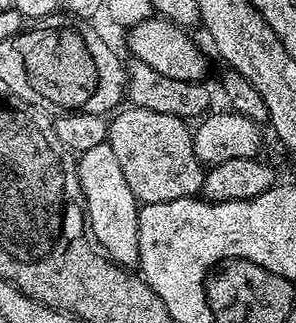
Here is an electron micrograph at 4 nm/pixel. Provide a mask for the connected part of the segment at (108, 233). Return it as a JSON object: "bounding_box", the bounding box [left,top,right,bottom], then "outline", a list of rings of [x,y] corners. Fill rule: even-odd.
{"bounding_box":[76,141,140,268],"outline":[[[106,141],[90,148],[90,152],[79,155],[76,175],[84,193],[86,222],[90,227],[90,234],[95,245],[116,265],[125,268],[139,267],[138,220],[140,212],[134,192],[130,192],[130,184],[126,184],[126,176],[122,173],[122,167],[118,165],[118,159],[114,156],[114,148],[110,148],[110,144]]]}

